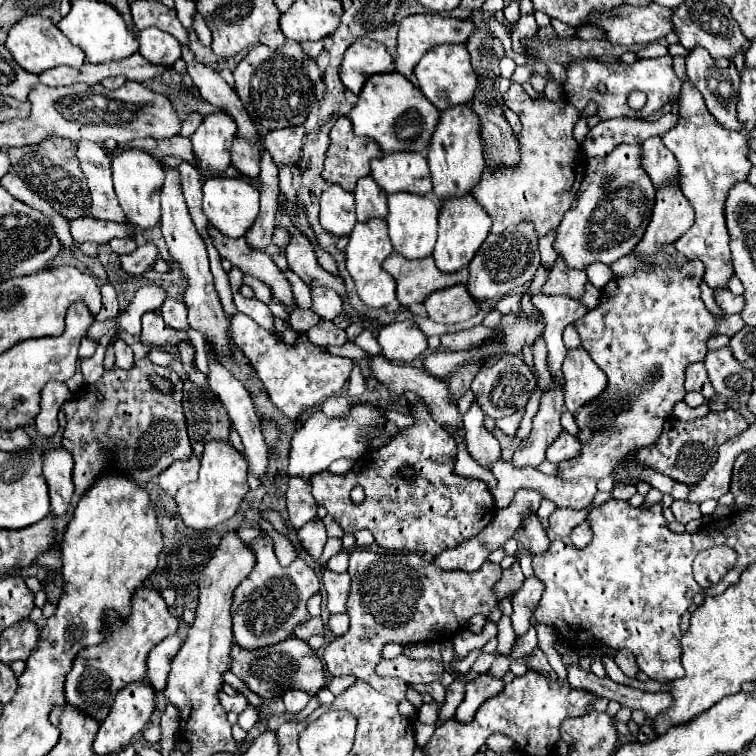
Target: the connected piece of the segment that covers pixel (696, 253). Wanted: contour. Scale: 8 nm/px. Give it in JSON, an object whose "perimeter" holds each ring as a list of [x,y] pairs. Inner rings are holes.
{"perimeter":[[[684,82],[680,92],[680,120],[672,130],[660,134],[660,140],[668,150],[674,152],[682,174],[682,194],[690,200],[696,212],[692,228],[684,236],[680,236],[674,246],[686,258],[690,260],[698,258],[704,264],[706,268],[704,282],[714,292],[728,288],[734,270],[728,248],[728,230],[724,224],[724,200],[728,188],[740,180],[746,180],[752,168],[752,162],[748,160],[750,154],[748,138],[744,132],[724,130],[722,124],[718,124],[714,116],[710,116],[702,100],[702,94],[694,88],[694,84]]]}

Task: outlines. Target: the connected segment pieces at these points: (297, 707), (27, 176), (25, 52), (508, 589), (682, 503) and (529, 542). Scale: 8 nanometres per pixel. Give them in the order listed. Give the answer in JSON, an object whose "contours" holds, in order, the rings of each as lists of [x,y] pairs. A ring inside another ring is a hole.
{"contours":[[[[288,690],[288,692],[284,692],[282,700],[284,700],[284,704],[286,704],[286,710],[288,710],[290,714],[298,714],[300,710],[304,710],[304,708],[306,708],[306,704],[310,702],[310,696],[308,696],[306,692]]],[[[50,138],[44,144],[26,146],[26,148],[10,148],[10,162],[16,168],[16,176],[24,180],[24,184],[38,192],[50,206],[68,220],[90,214],[90,192],[86,192],[86,176],[78,168],[78,160],[74,160],[74,142],[64,138]]],[[[24,16],[20,22],[16,22],[6,38],[6,48],[10,50],[12,58],[18,66],[22,66],[28,72],[40,74],[44,70],[56,68],[56,66],[72,66],[80,68],[84,64],[84,52],[74,46],[58,28],[54,22],[42,16]]],[[[514,562],[508,570],[502,572],[502,578],[498,580],[498,584],[494,584],[494,594],[498,600],[506,598],[506,594],[516,592],[522,586],[522,570],[520,564]]],[[[674,500],[674,504],[670,506],[676,520],[682,522],[682,524],[688,524],[690,520],[700,520],[702,518],[702,512],[698,508],[698,504],[692,504],[692,502],[686,502],[686,500]]],[[[532,514],[522,520],[522,526],[518,528],[516,538],[532,556],[546,552],[546,546],[550,546],[550,538],[548,538],[544,526]]]]}

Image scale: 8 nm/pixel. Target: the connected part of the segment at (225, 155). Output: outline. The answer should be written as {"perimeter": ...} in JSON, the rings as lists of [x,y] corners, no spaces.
{"perimeter":[[[224,112],[208,114],[198,130],[190,136],[192,152],[202,178],[224,174],[230,166],[230,146],[236,136],[234,120]]]}

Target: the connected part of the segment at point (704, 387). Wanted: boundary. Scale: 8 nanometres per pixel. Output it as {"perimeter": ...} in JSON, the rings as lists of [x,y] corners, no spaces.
{"perimeter":[[[696,362],[696,364],[690,364],[686,368],[686,390],[688,392],[700,392],[706,400],[714,398],[714,388],[706,376],[706,368],[704,368],[704,362]]]}

